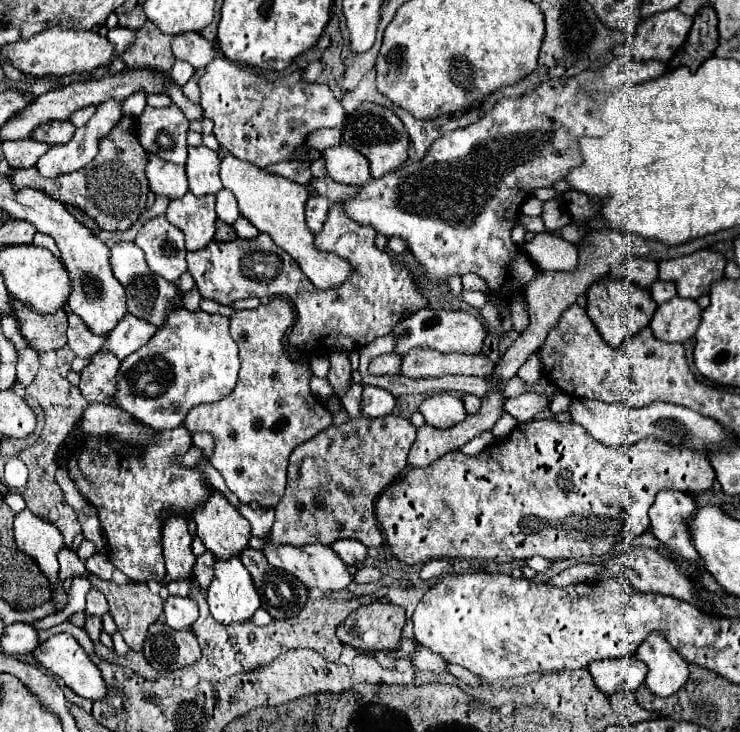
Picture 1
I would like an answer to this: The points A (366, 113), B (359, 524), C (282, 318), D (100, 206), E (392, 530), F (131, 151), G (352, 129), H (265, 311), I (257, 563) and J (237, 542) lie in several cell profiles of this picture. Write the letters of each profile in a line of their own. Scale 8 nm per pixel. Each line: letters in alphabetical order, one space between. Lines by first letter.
A G
B
C H
D F
E
I
J

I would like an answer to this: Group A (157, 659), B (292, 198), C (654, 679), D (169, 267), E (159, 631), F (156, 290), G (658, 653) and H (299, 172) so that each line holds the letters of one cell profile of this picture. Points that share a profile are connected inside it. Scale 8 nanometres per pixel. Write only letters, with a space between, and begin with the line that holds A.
A E
B
C G
D
F
H

